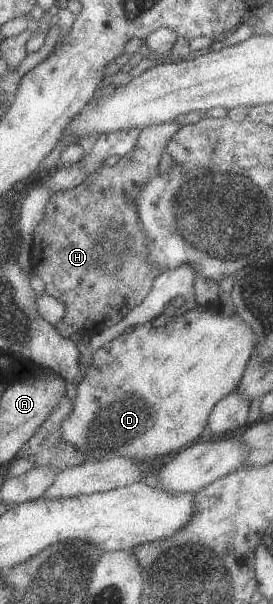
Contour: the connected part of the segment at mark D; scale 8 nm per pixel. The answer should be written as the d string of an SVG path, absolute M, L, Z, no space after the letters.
M201 305L187 310L180 316L172 317L163 312L156 316L156 319L136 326L132 332L123 332L117 338L102 344L96 352L91 354L92 360L90 360L89 366L85 368L83 380L76 384L76 396L71 402L70 413L61 423L61 440L84 454L86 460L112 459L114 457L134 459L140 462L166 460L178 451L188 447L194 439L200 439L204 435L206 418L210 415L213 405L222 397L231 394L239 386L248 358L254 354L255 347L255 335L236 314L226 317L220 310L214 312L214 310L208 310Z

